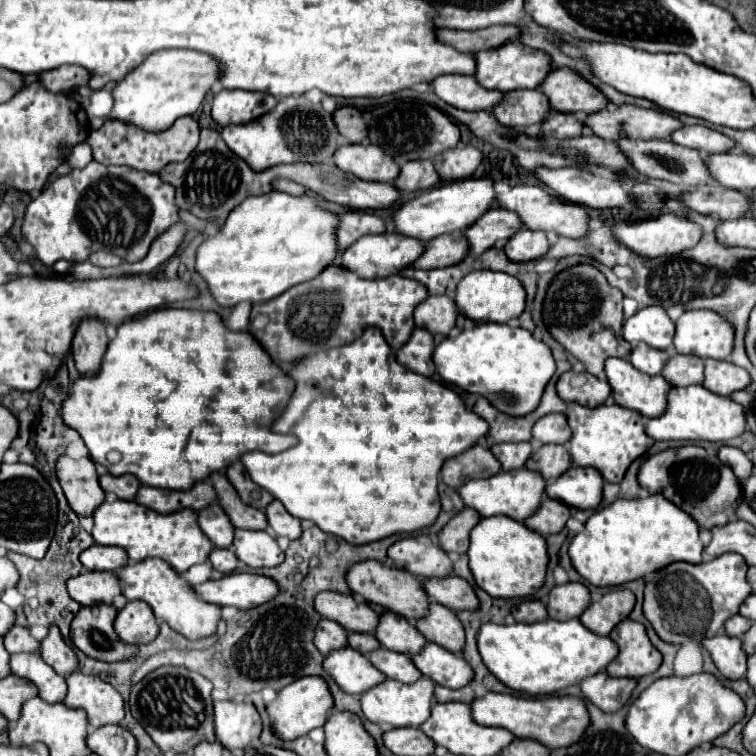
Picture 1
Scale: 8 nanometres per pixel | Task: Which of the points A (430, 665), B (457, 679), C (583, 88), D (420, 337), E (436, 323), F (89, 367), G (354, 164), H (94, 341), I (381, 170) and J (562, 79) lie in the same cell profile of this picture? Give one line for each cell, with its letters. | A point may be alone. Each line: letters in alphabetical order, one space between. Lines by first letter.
A B
C J
D
E
F H
G I

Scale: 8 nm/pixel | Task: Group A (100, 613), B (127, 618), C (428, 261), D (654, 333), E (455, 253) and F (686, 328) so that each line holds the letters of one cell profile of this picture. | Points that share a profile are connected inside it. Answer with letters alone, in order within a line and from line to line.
A
B
C E
D
F

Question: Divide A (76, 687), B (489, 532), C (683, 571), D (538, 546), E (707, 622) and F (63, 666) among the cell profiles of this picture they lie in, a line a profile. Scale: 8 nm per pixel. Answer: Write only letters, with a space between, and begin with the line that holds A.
A
B D
C E
F

